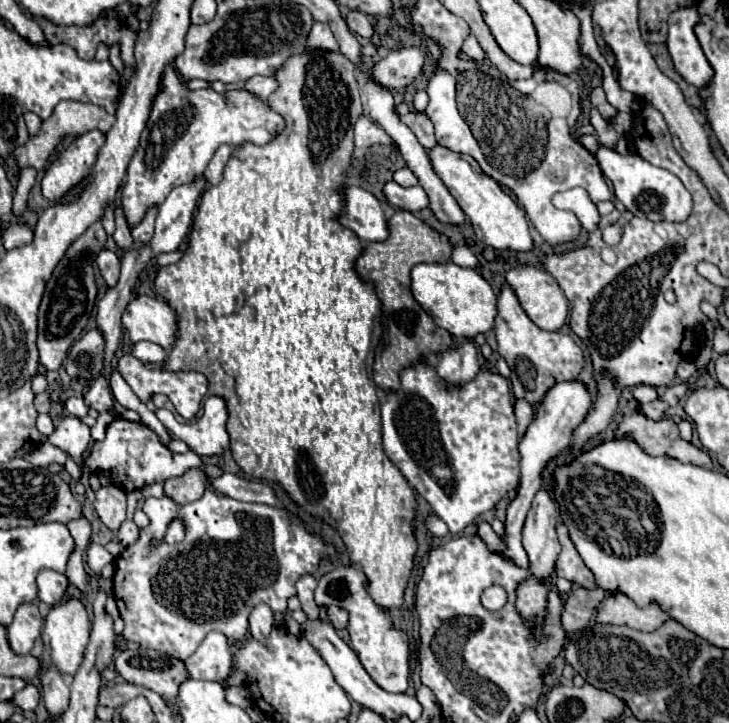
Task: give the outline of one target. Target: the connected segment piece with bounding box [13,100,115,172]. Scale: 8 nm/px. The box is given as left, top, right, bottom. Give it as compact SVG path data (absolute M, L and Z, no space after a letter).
M61 100L57 106L55 106L55 112L43 120L39 132L35 136L29 136L27 144L19 146L13 150L13 158L15 158L15 166L17 170L23 170L27 166L35 168L37 172L43 172L49 164L49 156L53 154L55 146L67 138L67 136L81 136L83 132L89 132L89 130L101 130L103 134L113 126L115 122L115 116L107 114L105 108L99 108L95 104L83 104L83 102L75 102L75 100Z

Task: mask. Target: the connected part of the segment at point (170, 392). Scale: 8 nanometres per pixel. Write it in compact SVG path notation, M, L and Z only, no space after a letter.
M125 354L125 362L119 362L117 364L117 372L123 376L123 380L131 386L131 390L137 394L137 398L141 402L147 402L151 400L153 394L167 394L169 400L173 402L175 410L191 420L195 418L195 414L199 412L201 408L201 400L203 396L207 394L207 378L199 372L167 372L167 370L149 370L143 366L143 362L139 362L137 358L133 358L131 354Z

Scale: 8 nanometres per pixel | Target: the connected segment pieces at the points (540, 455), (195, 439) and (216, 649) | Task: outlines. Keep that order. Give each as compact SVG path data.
M579 382L555 384L547 392L547 396L541 402L541 406L537 408L537 414L531 420L525 438L519 442L519 452L521 452L521 484L519 484L515 500L507 508L507 522L505 522L505 536L503 536L503 540L507 542L507 552L503 556L513 560L521 568L529 568L527 554L525 554L525 550L521 546L521 528L523 528L525 516L527 516L527 512L531 508L531 500L533 500L535 492L541 488L543 470L545 470L545 466L553 458L557 458L569 446L573 430L583 422L583 418L591 410L591 404L593 404L593 400L591 400L585 384L579 384Z
M213 398L215 404L221 408L203 410L203 416L193 422L177 422L175 416L165 410L157 408L155 416L165 424L165 428L179 440L183 440L193 452L203 456L219 456L229 448L229 434L225 430L227 422L227 408L221 398Z
M209 632L195 654L187 658L187 672L197 680L221 682L231 670L231 648L223 632Z

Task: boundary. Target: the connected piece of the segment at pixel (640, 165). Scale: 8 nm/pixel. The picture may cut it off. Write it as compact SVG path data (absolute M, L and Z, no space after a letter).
M599 148L595 158L597 158L603 174L613 182L617 200L623 202L623 206L629 212L633 212L633 216L647 218L651 222L663 222L663 220L683 222L683 220L689 218L689 214L691 214L691 194L687 192L683 182L675 174L671 174L669 170L653 166L637 154L621 156L619 152L615 152L611 148Z

